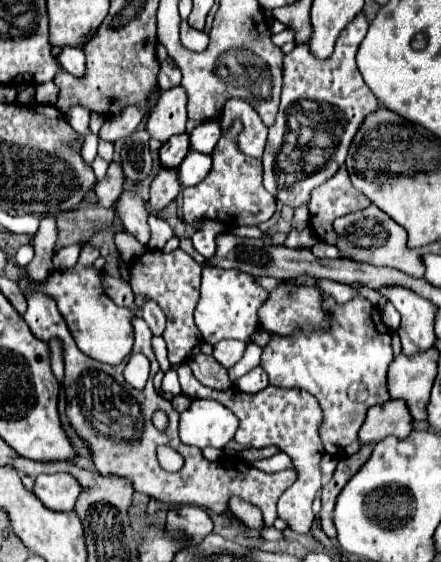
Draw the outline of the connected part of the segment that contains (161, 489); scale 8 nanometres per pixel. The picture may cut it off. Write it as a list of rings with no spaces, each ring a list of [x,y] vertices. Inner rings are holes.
[[[32,285],[24,295],[28,301],[24,321],[32,329],[34,337],[40,337],[42,341],[50,341],[56,337],[62,341],[64,369],[66,369],[64,371],[64,389],[66,389],[66,399],[68,399],[66,415],[68,415],[70,423],[74,425],[74,429],[78,431],[78,435],[88,443],[94,465],[100,475],[124,477],[132,483],[134,491],[154,497],[158,501],[176,503],[176,505],[178,503],[198,505],[198,507],[210,509],[214,513],[228,513],[228,497],[238,495],[262,509],[266,525],[274,523],[276,503],[278,503],[280,495],[296,481],[294,469],[284,469],[284,471],[268,475],[268,473],[262,473],[262,471],[250,467],[248,463],[240,461],[238,457],[228,457],[228,463],[226,463],[226,459],[208,461],[200,449],[184,445],[178,439],[178,419],[180,419],[178,411],[172,407],[172,403],[168,399],[160,397],[152,385],[152,379],[158,373],[158,361],[152,351],[152,331],[144,323],[142,317],[132,319],[134,337],[136,337],[132,353],[144,353],[152,363],[152,371],[150,371],[146,389],[136,391],[122,377],[124,363],[120,363],[120,365],[98,363],[96,359],[90,359],[76,347],[76,343],[68,331],[68,325],[56,307],[54,297],[42,293],[36,285]],[[158,409],[170,413],[170,425],[164,433],[156,431],[152,425],[152,413]],[[158,445],[170,445],[184,457],[186,463],[178,473],[168,473],[160,467],[160,463],[156,459]]]

